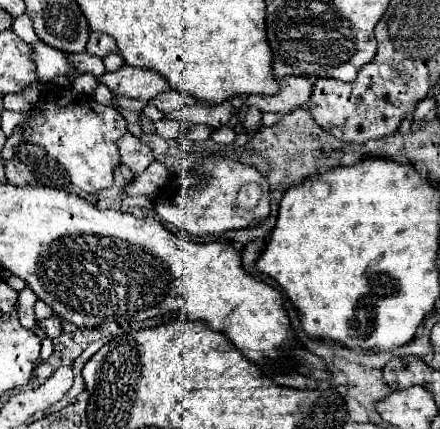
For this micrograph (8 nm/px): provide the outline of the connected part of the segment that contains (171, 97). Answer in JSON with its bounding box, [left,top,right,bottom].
[152,90,198,114]

